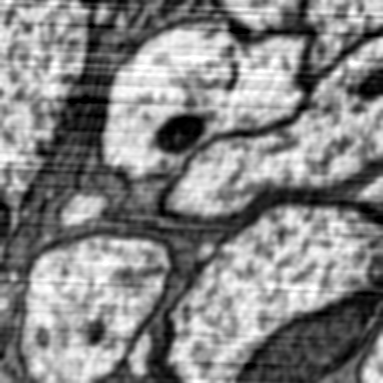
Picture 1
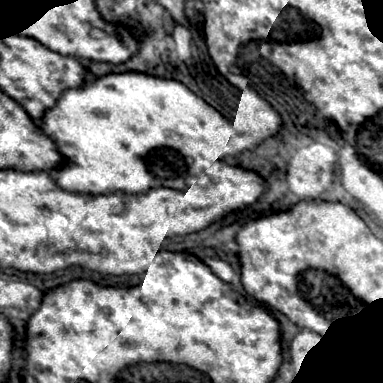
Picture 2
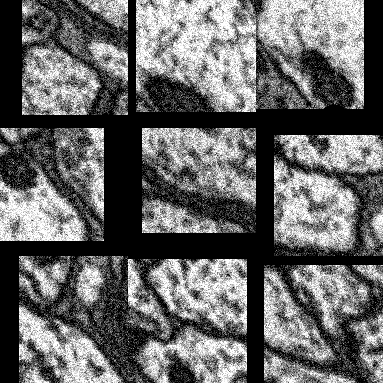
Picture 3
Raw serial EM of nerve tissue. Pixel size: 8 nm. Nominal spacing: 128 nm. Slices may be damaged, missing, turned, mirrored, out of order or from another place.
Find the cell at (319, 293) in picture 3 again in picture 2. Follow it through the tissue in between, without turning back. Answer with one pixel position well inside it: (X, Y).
(29, 72)

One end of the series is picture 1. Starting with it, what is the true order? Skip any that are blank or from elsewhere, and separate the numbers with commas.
1, 2, 3

